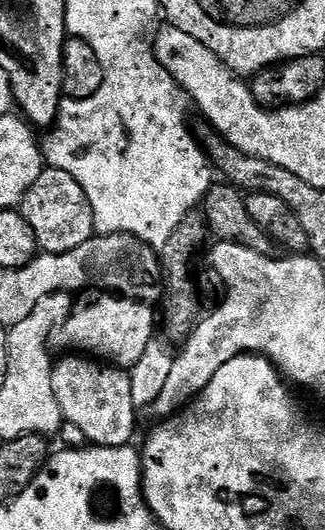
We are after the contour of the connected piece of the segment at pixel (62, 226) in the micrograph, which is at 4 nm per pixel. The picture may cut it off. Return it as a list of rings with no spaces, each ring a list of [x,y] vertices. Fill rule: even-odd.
[[[45,166],[38,181],[34,181],[34,185],[30,185],[30,189],[24,194],[18,210],[26,225],[34,229],[36,246],[45,255],[70,253],[70,249],[86,245],[86,241],[90,241],[97,234],[94,213],[82,185],[78,185],[78,181],[70,177],[70,173],[57,167]]]

